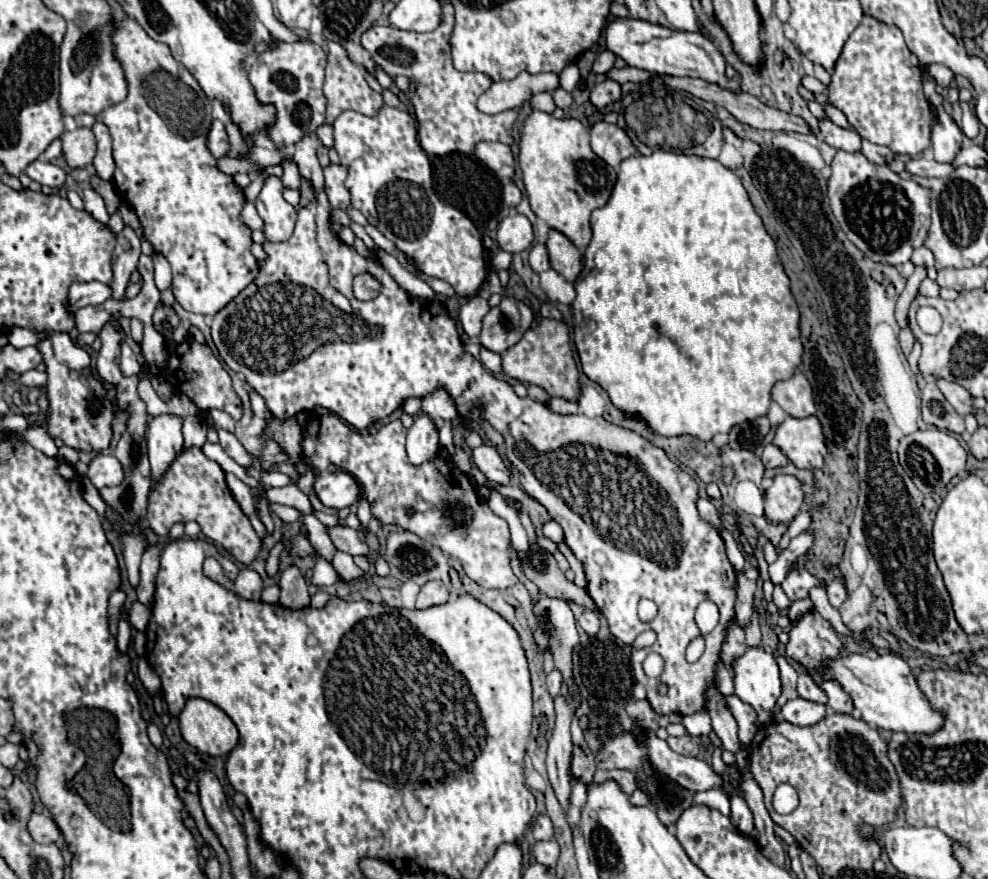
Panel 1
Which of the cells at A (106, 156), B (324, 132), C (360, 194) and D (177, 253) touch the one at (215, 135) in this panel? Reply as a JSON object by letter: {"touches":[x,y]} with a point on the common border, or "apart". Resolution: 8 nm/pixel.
{"A":"apart","B":"apart","C":"apart","D":{"touches":[205,142]}}

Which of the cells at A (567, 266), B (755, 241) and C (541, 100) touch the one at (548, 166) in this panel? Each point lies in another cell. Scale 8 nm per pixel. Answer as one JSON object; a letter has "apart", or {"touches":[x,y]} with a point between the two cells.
{"A":{"touches":[567,237]},"B":{"touches":[599,207]},"C":{"touches":[542,111]}}

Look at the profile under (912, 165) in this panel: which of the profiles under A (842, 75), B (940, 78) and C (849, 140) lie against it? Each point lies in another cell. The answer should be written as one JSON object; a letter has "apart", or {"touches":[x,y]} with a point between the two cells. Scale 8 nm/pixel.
{"A":{"touches":[915,155]},"B":"apart","C":"apart"}

